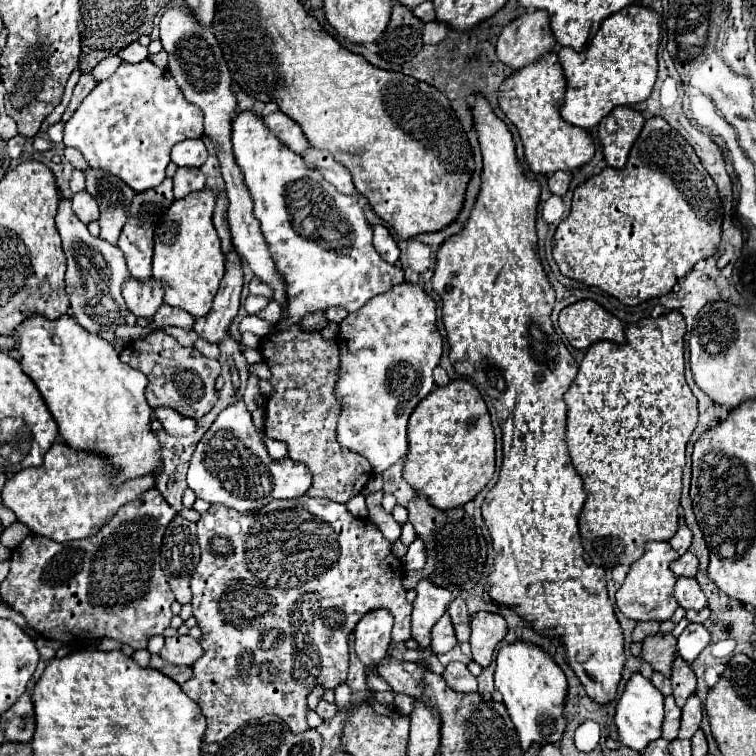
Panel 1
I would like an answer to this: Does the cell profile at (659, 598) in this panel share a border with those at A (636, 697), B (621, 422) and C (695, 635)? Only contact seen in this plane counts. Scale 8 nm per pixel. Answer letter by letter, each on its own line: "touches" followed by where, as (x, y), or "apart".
A: apart
B: touches (644, 548)
C: apart

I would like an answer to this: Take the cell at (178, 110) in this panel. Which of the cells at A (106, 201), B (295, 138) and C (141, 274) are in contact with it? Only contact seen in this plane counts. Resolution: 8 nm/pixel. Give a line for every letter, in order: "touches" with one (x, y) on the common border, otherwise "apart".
A: touches (116, 177)
B: apart
C: touches (151, 187)

